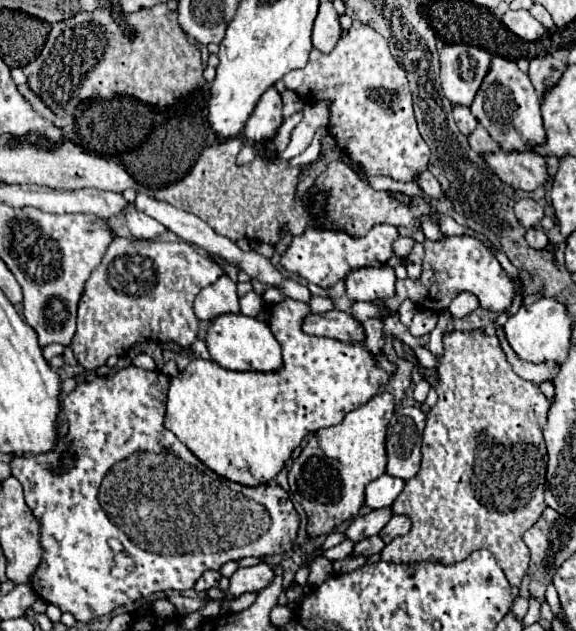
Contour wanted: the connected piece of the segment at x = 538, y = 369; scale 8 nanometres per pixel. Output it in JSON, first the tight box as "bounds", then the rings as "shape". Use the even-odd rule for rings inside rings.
{"bounds":[495,327,559,385],"shape":[[[497,327],[495,335],[499,337],[501,349],[505,351],[507,361],[511,363],[513,371],[515,371],[519,377],[523,377],[523,379],[527,379],[527,381],[531,381],[531,383],[537,383],[537,385],[543,383],[543,381],[553,381],[553,377],[557,375],[557,369],[559,369],[557,365],[549,365],[549,363],[545,363],[545,365],[535,365],[535,363],[523,361],[523,359],[517,357],[517,353],[513,353],[513,349],[509,347],[509,343],[507,343],[505,333],[503,333],[501,327]]]}

